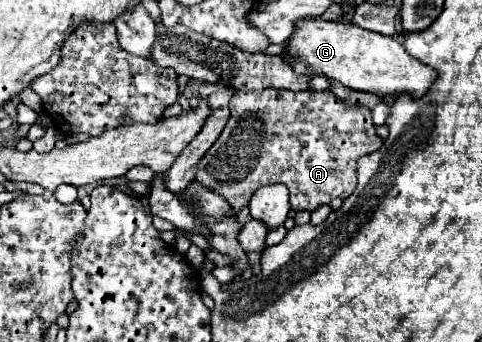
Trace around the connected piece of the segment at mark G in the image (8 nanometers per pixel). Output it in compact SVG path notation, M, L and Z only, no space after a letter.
M302 21L302 25L294 31L294 37L288 39L288 49L282 55L302 75L326 75L350 89L374 93L384 99L396 99L402 93L412 99L420 99L438 77L438 71L408 55L404 45L396 39L340 21Z

